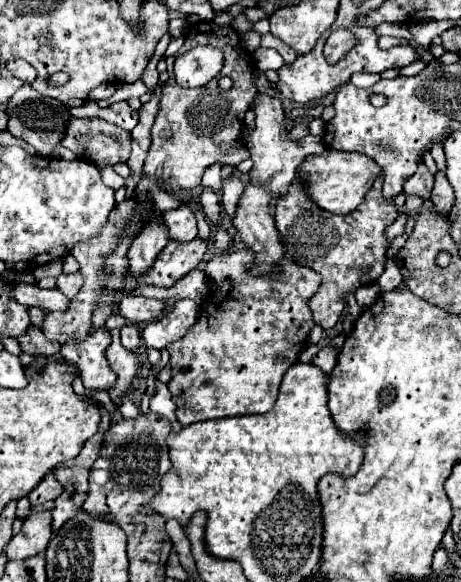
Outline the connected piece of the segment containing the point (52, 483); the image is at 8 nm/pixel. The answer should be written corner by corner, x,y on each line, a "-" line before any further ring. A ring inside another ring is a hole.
50,472
50,474
46,474
46,476
42,478
42,482
28,494
28,498
30,498
30,504
32,504
32,506
38,506
38,504
44,504
44,502
48,502
48,500
56,500
62,492
64,492
62,484
60,484
60,482
54,478
54,474

